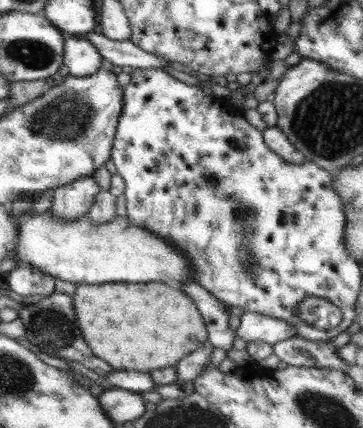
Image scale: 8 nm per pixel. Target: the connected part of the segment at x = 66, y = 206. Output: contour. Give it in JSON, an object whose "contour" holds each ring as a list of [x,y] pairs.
{"contour":[[[92,176],[75,180],[55,189],[49,211],[59,220],[84,217],[100,191]]]}

